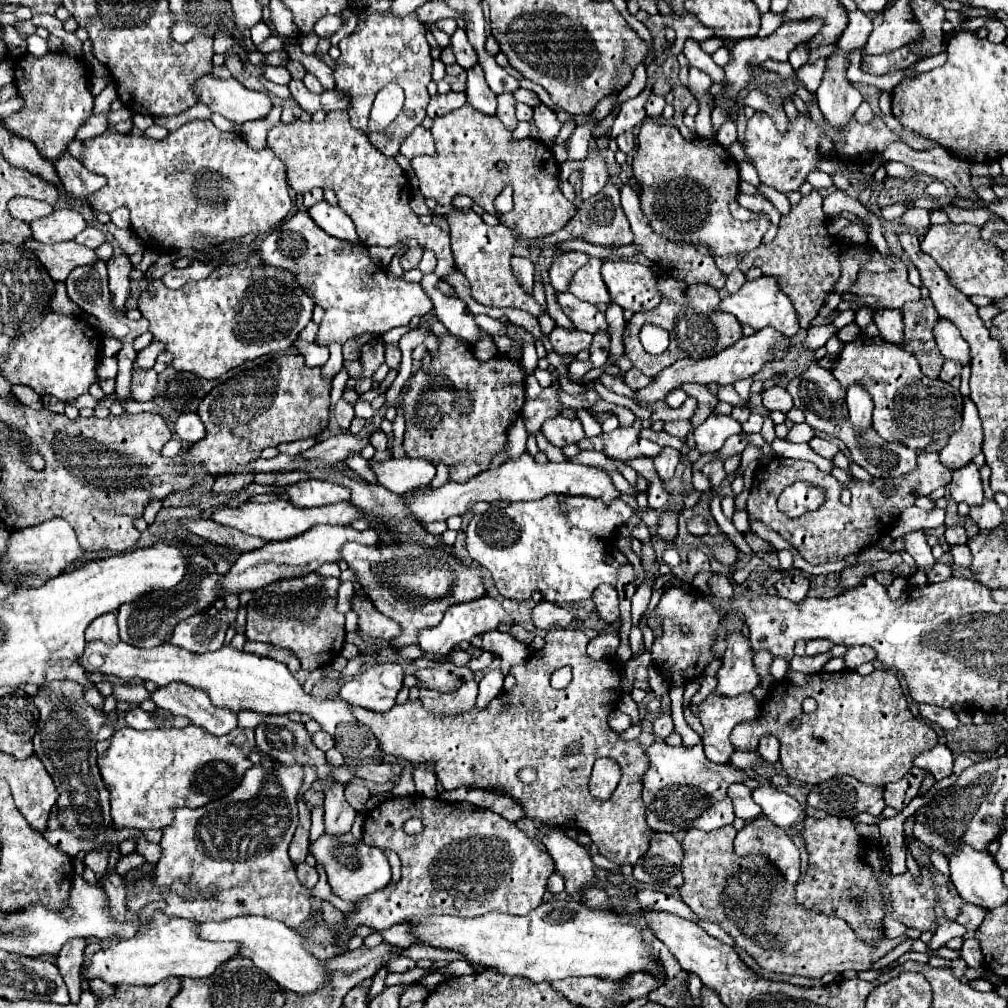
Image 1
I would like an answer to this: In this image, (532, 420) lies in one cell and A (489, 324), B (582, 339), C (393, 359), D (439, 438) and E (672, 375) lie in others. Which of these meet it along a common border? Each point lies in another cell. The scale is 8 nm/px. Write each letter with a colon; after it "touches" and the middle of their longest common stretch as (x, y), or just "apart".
A: apart
B: apart
C: apart
D: touches (521, 407)
E: apart

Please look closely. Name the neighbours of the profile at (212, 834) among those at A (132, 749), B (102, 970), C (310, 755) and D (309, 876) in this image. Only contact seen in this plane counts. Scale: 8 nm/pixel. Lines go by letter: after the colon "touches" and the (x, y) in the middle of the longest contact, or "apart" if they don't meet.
A: touches (215, 799)
B: touches (180, 916)
C: touches (277, 759)
D: touches (300, 880)

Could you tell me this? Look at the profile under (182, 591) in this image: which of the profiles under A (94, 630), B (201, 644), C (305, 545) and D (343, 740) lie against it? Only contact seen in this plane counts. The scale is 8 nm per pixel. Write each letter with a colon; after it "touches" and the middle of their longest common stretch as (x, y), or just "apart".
A: touches (117, 625)
B: touches (184, 619)
C: touches (220, 587)
D: touches (143, 647)

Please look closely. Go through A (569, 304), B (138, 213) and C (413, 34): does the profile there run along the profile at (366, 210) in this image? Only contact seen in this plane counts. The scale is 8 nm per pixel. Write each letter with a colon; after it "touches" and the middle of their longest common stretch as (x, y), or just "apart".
A: apart
B: touches (282, 161)
C: touches (367, 136)

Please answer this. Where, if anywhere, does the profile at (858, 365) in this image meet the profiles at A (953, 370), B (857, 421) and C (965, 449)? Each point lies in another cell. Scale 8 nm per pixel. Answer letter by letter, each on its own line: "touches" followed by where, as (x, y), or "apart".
A: touches (944, 381)
B: touches (870, 399)
C: touches (961, 419)

